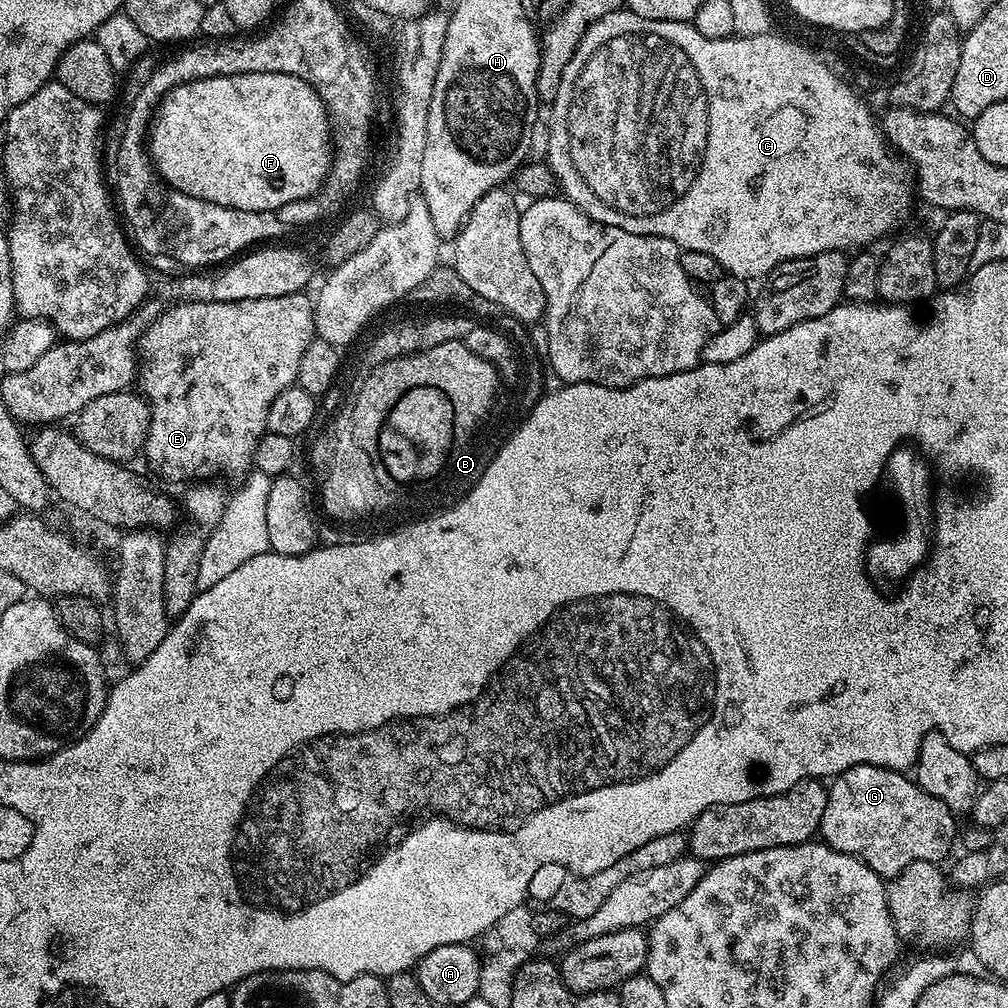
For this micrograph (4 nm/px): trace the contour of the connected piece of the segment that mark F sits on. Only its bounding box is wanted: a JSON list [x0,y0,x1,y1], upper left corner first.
[146,73,332,212]

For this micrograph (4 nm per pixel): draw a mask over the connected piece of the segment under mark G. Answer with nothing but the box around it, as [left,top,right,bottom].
[819,764,957,878]

